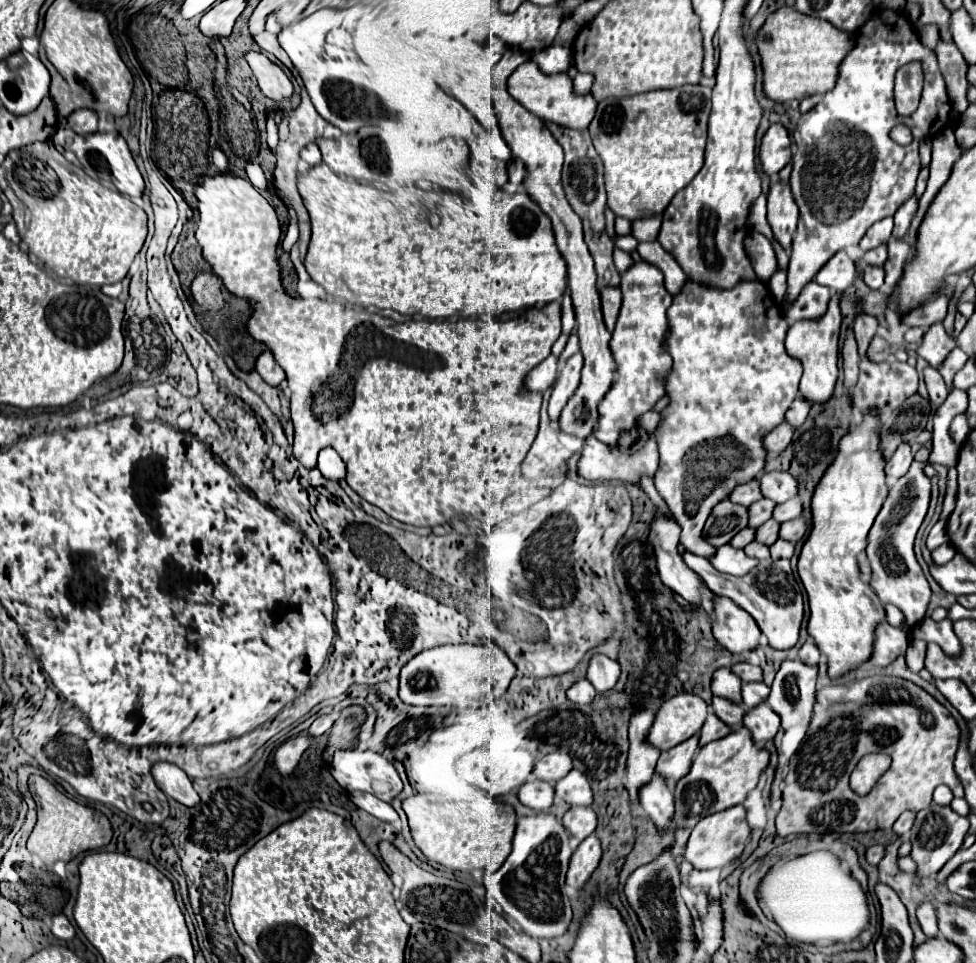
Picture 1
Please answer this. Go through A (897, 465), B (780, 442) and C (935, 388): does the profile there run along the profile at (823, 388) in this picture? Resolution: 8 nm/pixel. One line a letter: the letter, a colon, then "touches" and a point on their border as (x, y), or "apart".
A: apart
B: apart
C: apart

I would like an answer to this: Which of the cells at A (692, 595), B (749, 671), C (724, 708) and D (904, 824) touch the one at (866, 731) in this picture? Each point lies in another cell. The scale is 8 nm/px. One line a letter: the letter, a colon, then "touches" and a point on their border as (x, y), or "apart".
A: apart
B: apart
C: apart
D: touches (900, 814)

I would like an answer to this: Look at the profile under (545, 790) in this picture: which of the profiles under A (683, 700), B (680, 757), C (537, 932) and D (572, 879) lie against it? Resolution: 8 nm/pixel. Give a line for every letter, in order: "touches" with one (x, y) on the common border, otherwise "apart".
A: apart
B: apart
C: touches (538, 811)
D: apart

